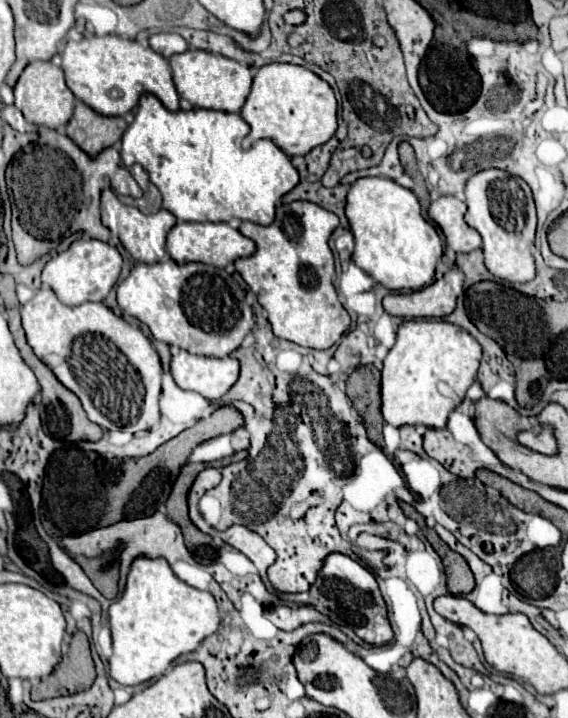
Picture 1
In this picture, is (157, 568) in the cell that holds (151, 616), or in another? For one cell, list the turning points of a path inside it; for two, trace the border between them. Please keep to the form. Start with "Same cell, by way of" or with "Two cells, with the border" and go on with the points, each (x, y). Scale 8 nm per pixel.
Same cell, by way of (155, 592)

